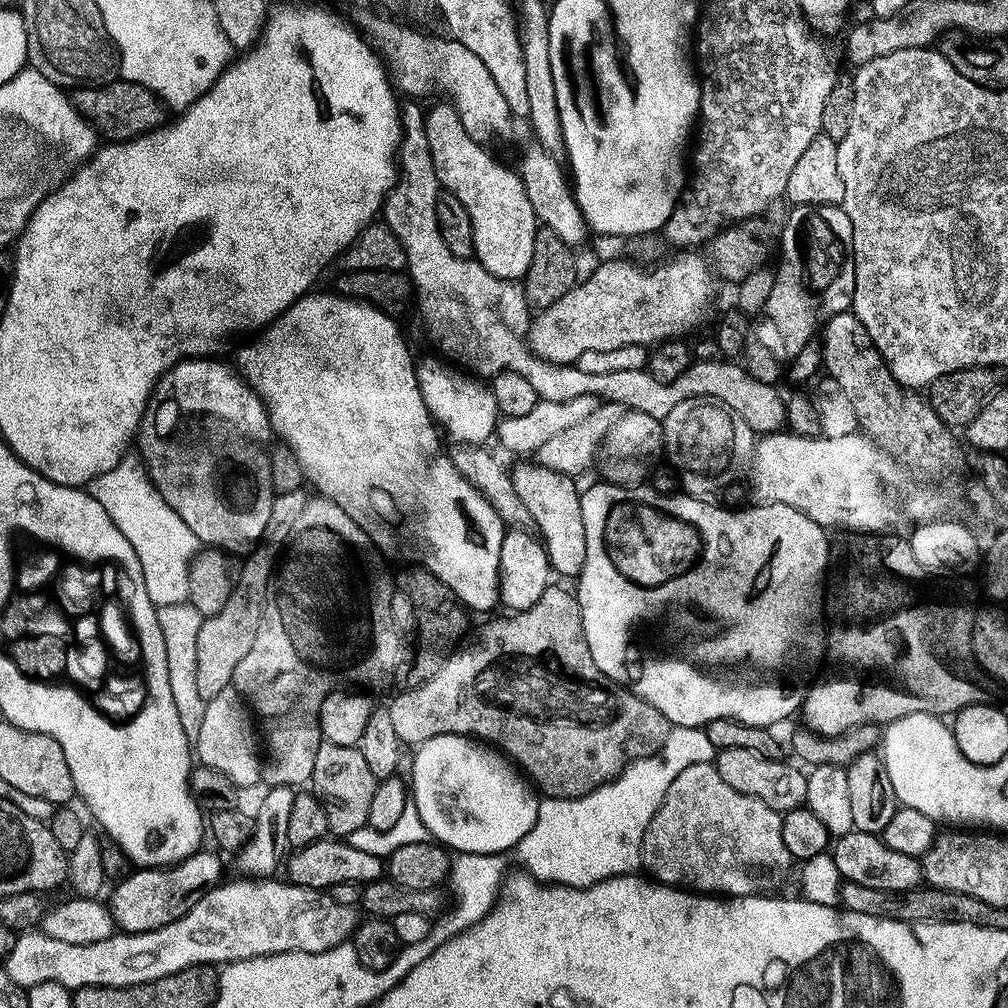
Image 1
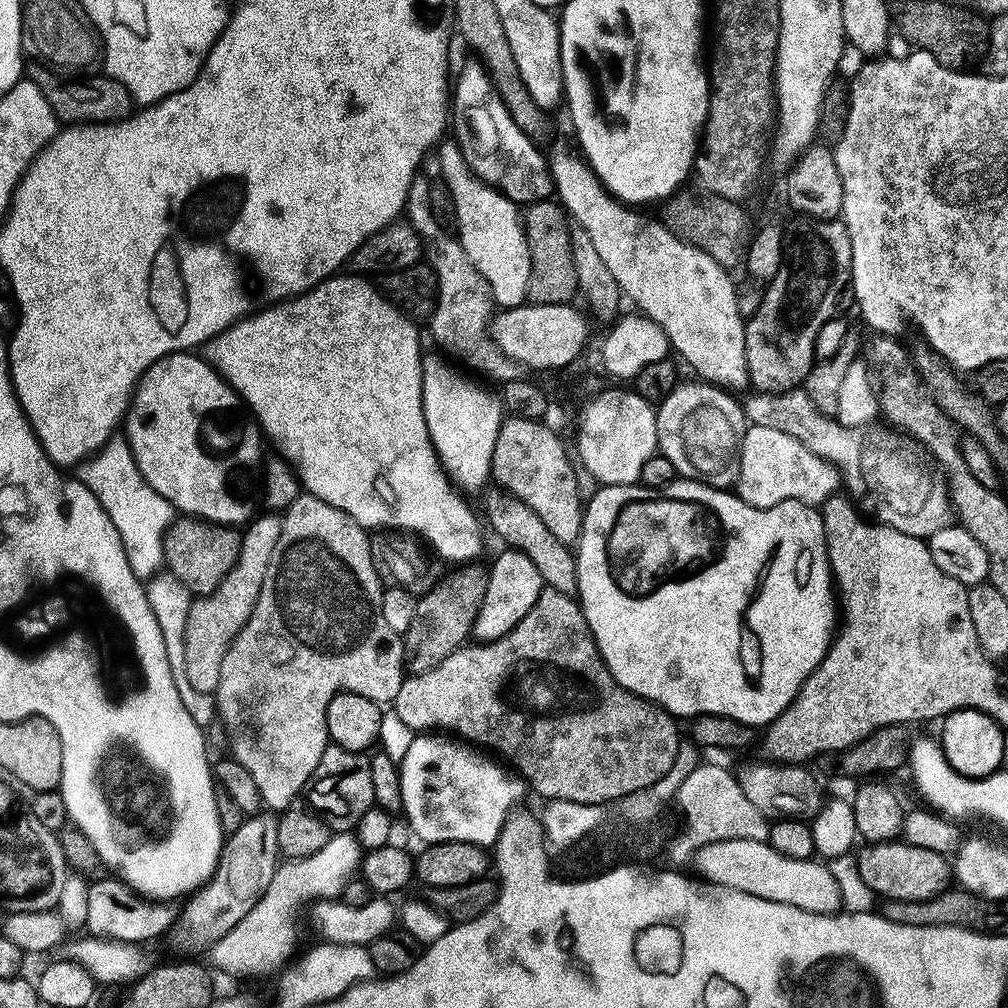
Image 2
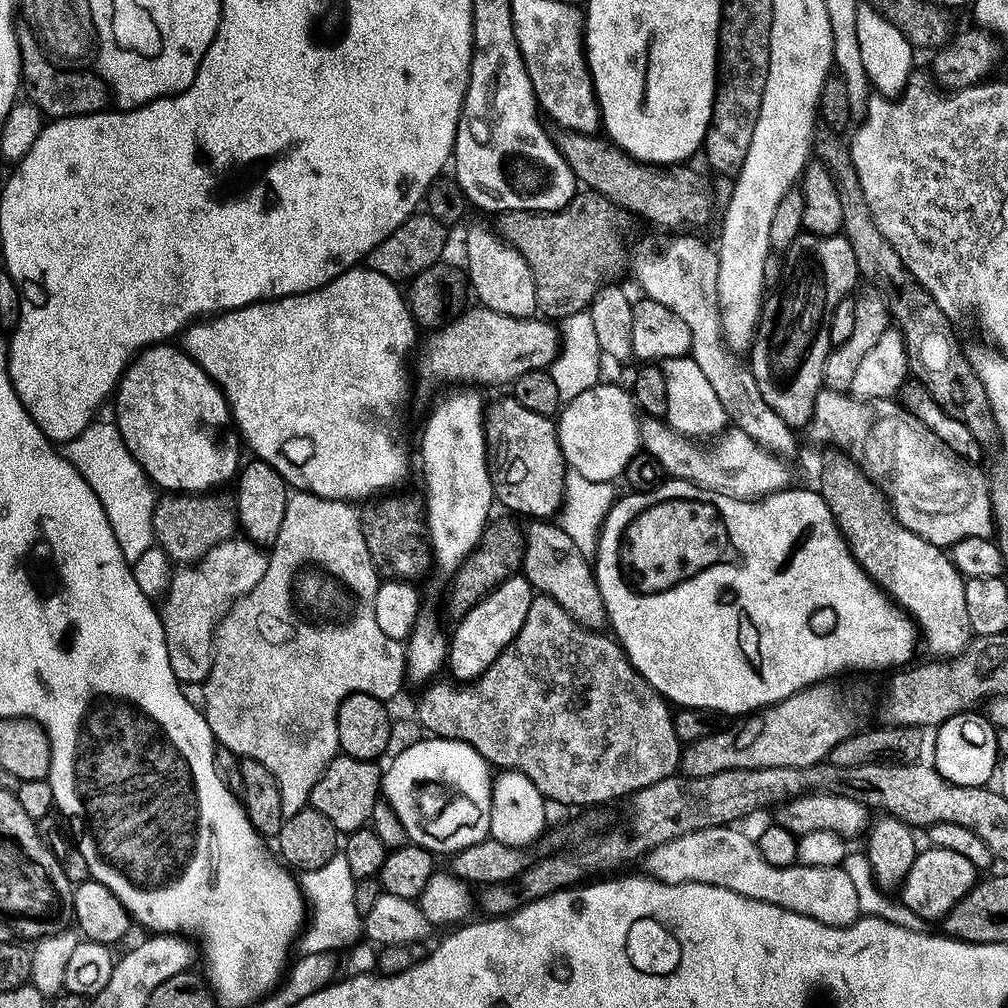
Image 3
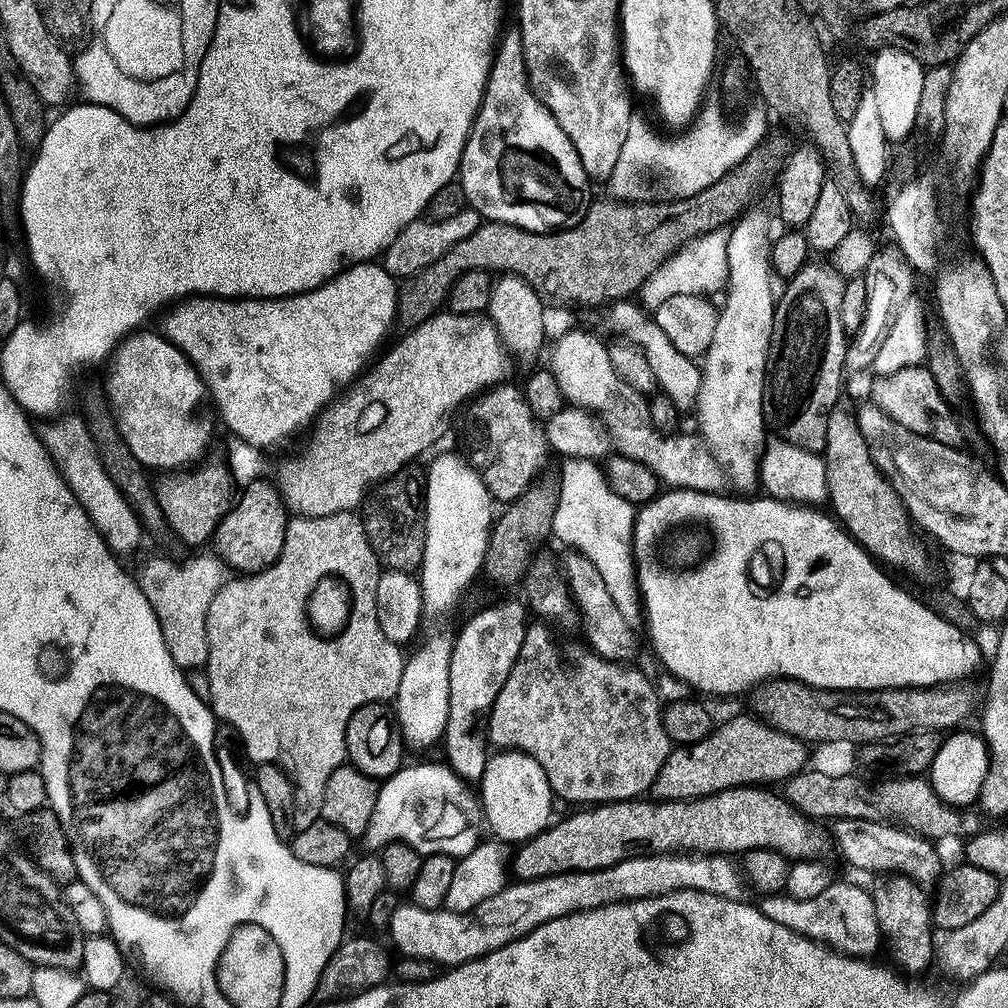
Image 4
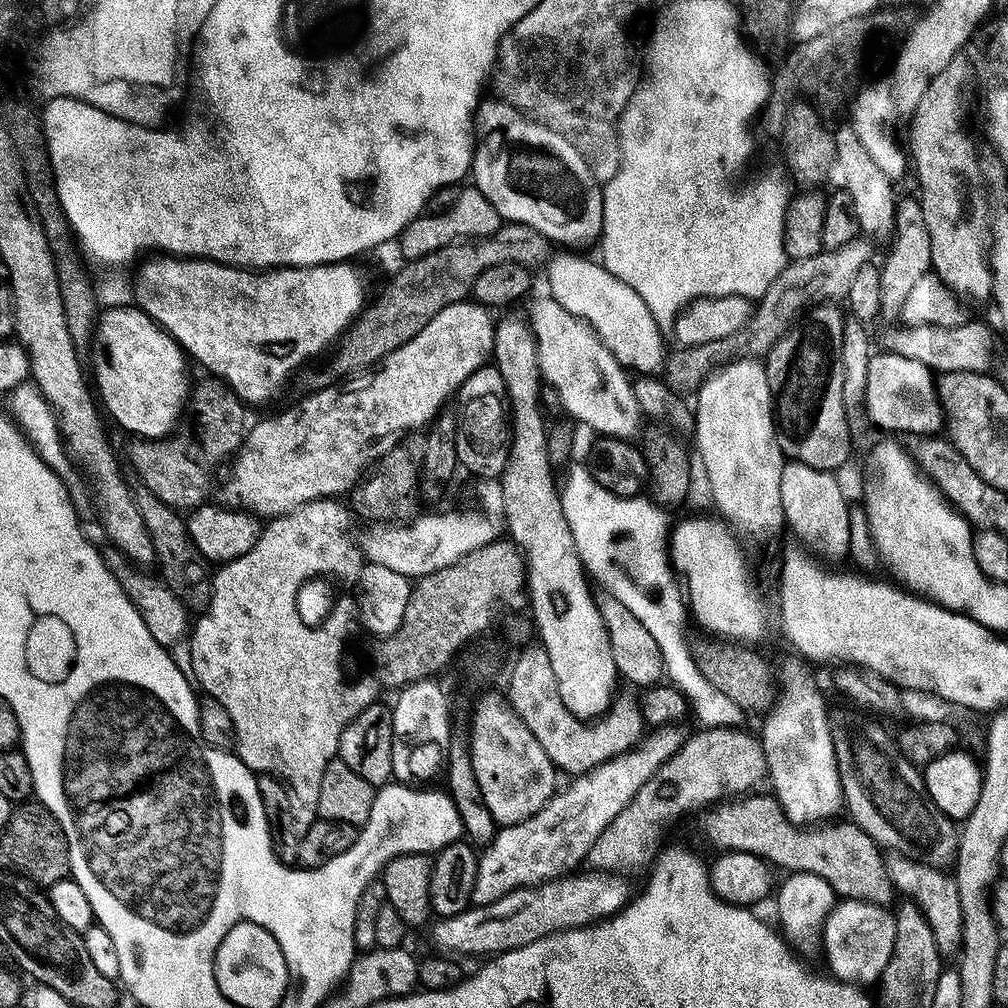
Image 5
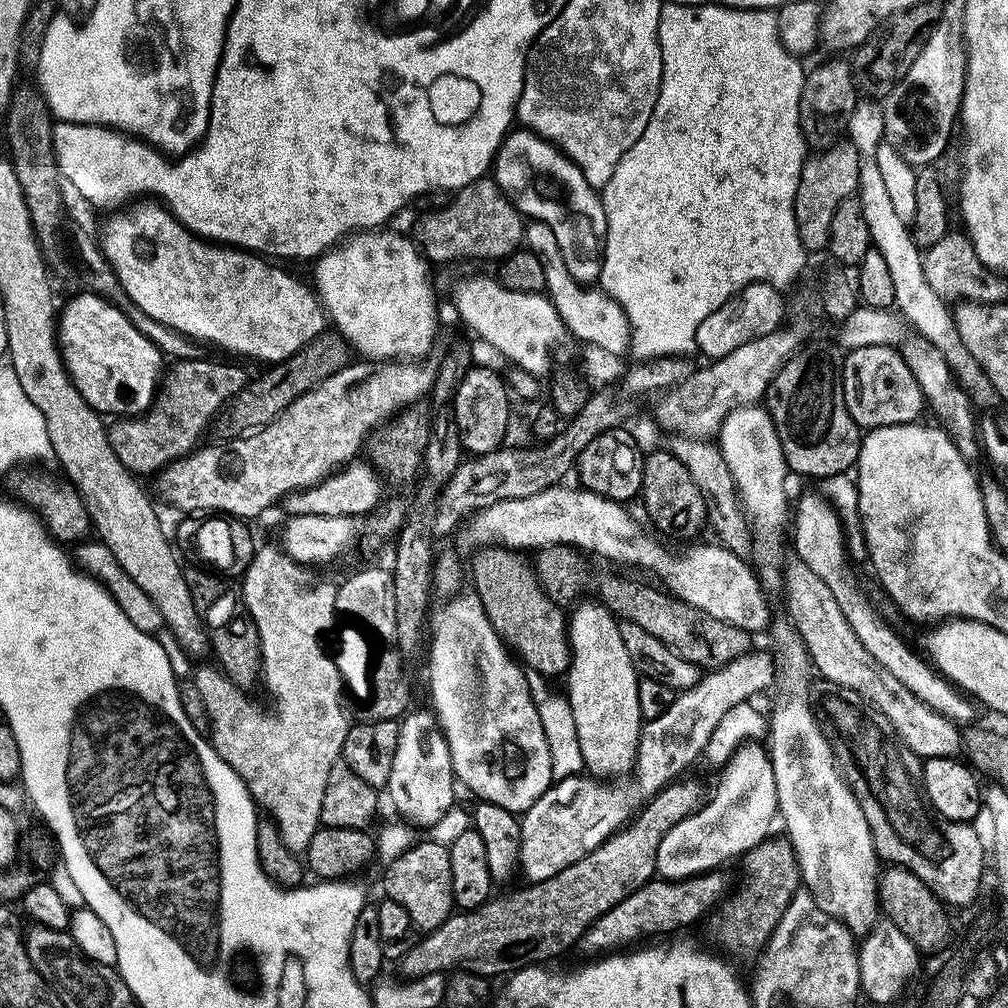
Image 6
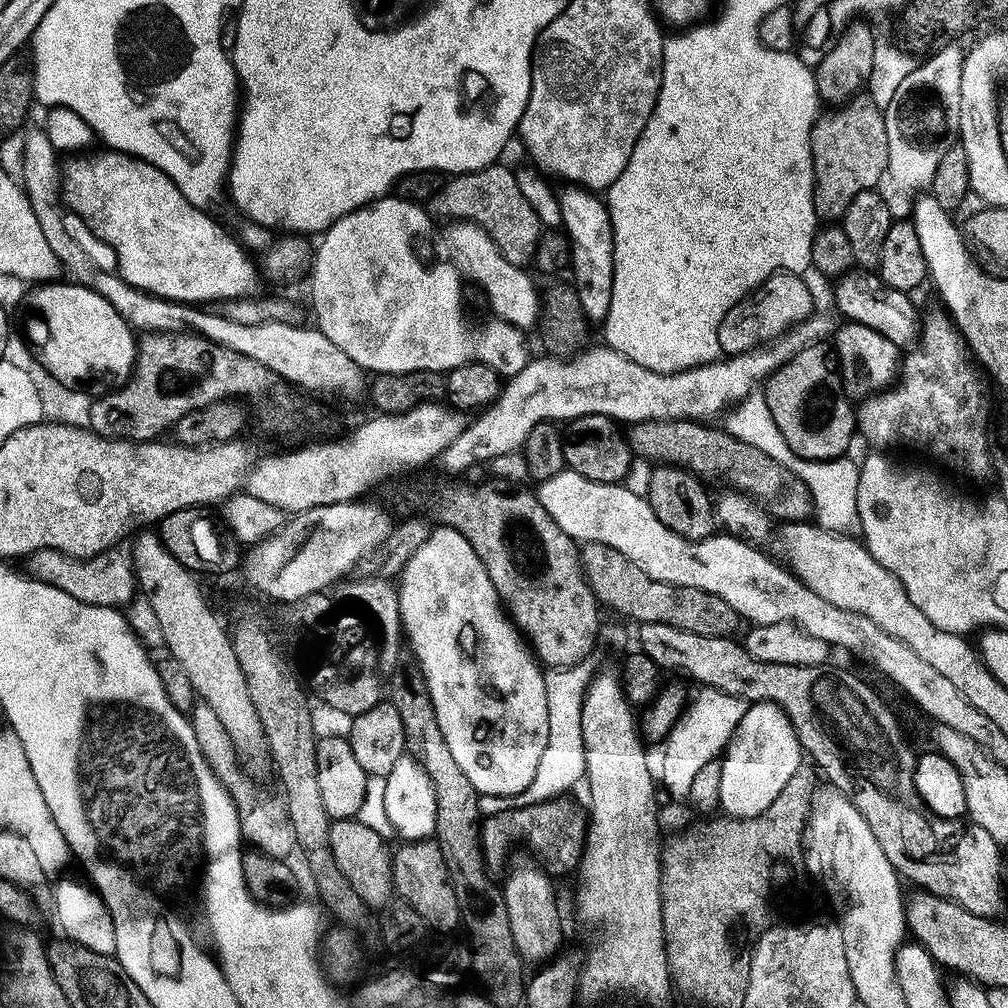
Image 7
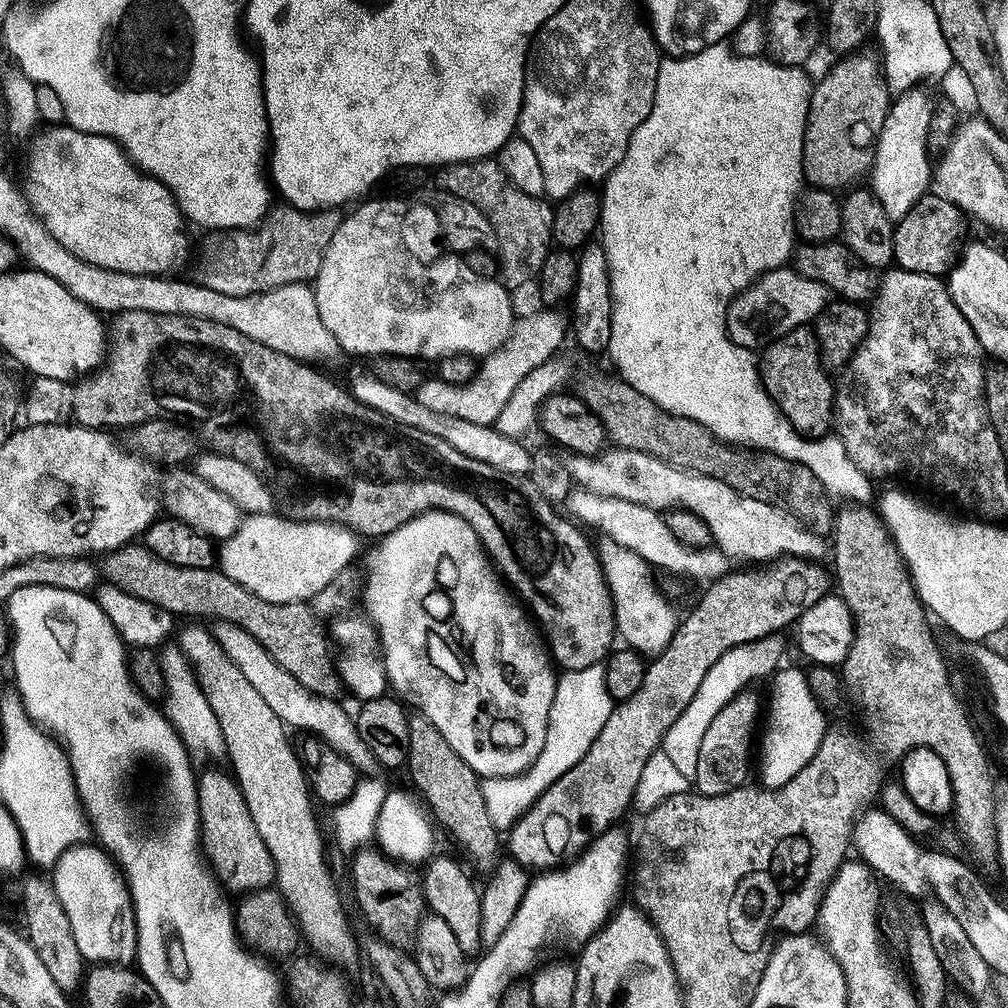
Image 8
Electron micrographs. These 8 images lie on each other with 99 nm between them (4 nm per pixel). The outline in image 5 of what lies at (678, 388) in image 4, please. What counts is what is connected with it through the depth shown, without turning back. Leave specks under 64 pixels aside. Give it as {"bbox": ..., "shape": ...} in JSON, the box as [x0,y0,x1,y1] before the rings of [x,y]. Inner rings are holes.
{"bbox":[547,250,666,374],"shape":[[[572,250],[560,252],[547,261],[548,288],[551,299],[557,300],[570,314],[591,326],[597,338],[614,354],[614,358],[623,364],[625,369],[636,374],[656,374],[666,364],[666,349],[661,325],[657,324],[654,314],[638,298],[638,294],[626,282],[614,278],[603,268],[591,264],[584,254]]]}

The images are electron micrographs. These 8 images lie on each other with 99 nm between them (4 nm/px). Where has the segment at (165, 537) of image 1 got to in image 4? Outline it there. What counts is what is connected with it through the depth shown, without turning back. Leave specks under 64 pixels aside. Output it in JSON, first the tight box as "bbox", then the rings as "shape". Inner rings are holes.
{"bbox":[42,416,140,558],"shape":[[[76,416],[70,417],[69,420],[49,419],[45,423],[48,425],[45,426],[44,432],[42,428],[44,448],[49,458],[56,463],[56,469],[60,471],[60,477],[67,482],[72,495],[78,498],[78,502],[86,510],[90,522],[96,527],[106,546],[117,557],[125,558],[124,556],[130,555],[140,544],[140,519],[120,492],[118,485],[107,474],[86,420]]]}

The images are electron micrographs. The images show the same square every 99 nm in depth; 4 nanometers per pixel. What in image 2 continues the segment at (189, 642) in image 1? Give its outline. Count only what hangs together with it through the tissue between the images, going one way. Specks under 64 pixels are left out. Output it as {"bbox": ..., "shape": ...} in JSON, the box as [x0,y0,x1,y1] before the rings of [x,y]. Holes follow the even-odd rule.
{"bbox":[145,570,216,728],"shape":[[[166,570],[155,574],[151,580],[145,583],[145,592],[147,594],[147,602],[150,604],[151,610],[154,611],[159,629],[162,631],[162,640],[166,645],[167,662],[170,663],[171,677],[174,678],[174,684],[178,688],[179,698],[181,698],[186,710],[189,711],[190,716],[194,718],[194,722],[201,727],[208,728],[216,720],[215,695],[194,690],[190,686],[190,682],[187,681],[186,675],[185,630],[194,597],[187,590],[186,586],[178,581],[178,578],[174,578],[172,573]]]}

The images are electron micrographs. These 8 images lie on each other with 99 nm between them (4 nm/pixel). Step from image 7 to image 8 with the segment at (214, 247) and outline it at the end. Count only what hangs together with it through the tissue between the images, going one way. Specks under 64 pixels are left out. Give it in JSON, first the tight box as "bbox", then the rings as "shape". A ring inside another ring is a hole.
{"bbox":[22,122,188,276],"shape":[[[64,122],[53,123],[51,126],[45,127],[43,132],[44,136],[36,134],[30,140],[32,149],[28,152],[28,169],[24,172],[24,180],[22,179],[22,191],[28,197],[32,211],[39,216],[40,221],[46,226],[46,230],[50,230],[52,237],[62,246],[66,246],[66,250],[70,250],[70,254],[74,254],[94,266],[102,266],[106,270],[118,270],[126,274],[146,274],[147,276],[175,273],[175,268],[188,256],[188,232],[184,229],[186,217],[181,212],[179,204],[176,203],[176,197],[172,195],[172,191],[159,183],[155,176],[150,176],[147,172],[137,168],[129,160],[128,153],[109,136],[97,136],[91,132],[83,132]]]}

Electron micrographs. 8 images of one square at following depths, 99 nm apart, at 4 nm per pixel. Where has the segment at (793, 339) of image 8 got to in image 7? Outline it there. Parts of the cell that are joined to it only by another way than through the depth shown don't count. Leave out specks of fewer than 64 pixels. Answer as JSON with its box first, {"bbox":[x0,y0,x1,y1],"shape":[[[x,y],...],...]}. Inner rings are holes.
{"bbox":[762,343,857,460],"shape":[[[827,343],[807,344],[793,353],[763,381],[762,391],[774,426],[782,430],[786,446],[803,460],[834,460],[845,455],[852,435],[857,435],[853,401],[844,392],[838,361]]]}

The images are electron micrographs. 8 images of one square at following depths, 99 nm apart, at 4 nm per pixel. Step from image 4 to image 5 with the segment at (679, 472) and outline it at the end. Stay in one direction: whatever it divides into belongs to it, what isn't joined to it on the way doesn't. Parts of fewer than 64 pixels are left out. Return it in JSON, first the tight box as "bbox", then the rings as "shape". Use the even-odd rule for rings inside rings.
{"bbox":[526,298,642,441],"shape":[[[551,298],[534,301],[526,319],[536,336],[543,383],[557,391],[561,409],[572,420],[600,432],[596,434],[601,437],[615,436],[617,440],[631,441],[632,435],[636,431],[637,435],[642,428],[638,398],[634,398],[632,380],[624,365],[606,350],[596,331]]]}

